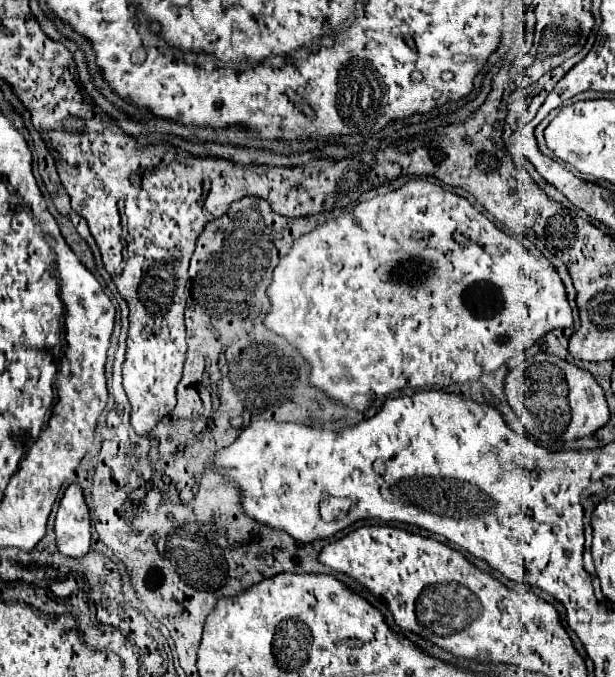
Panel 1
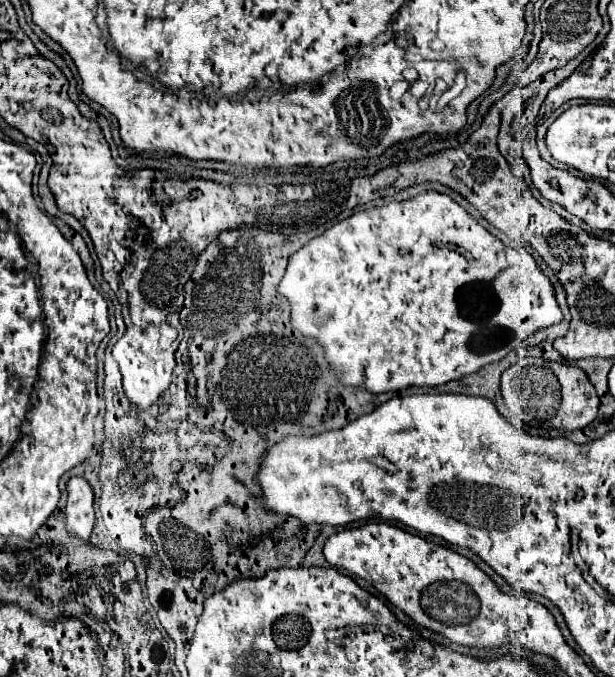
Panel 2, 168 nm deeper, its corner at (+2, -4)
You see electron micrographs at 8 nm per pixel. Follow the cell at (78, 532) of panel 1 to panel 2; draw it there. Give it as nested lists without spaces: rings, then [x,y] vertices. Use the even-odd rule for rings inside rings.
[[[71,478],[67,482],[67,506],[65,506],[65,528],[69,536],[89,540],[91,528],[95,524],[93,512],[93,492],[85,478]]]

